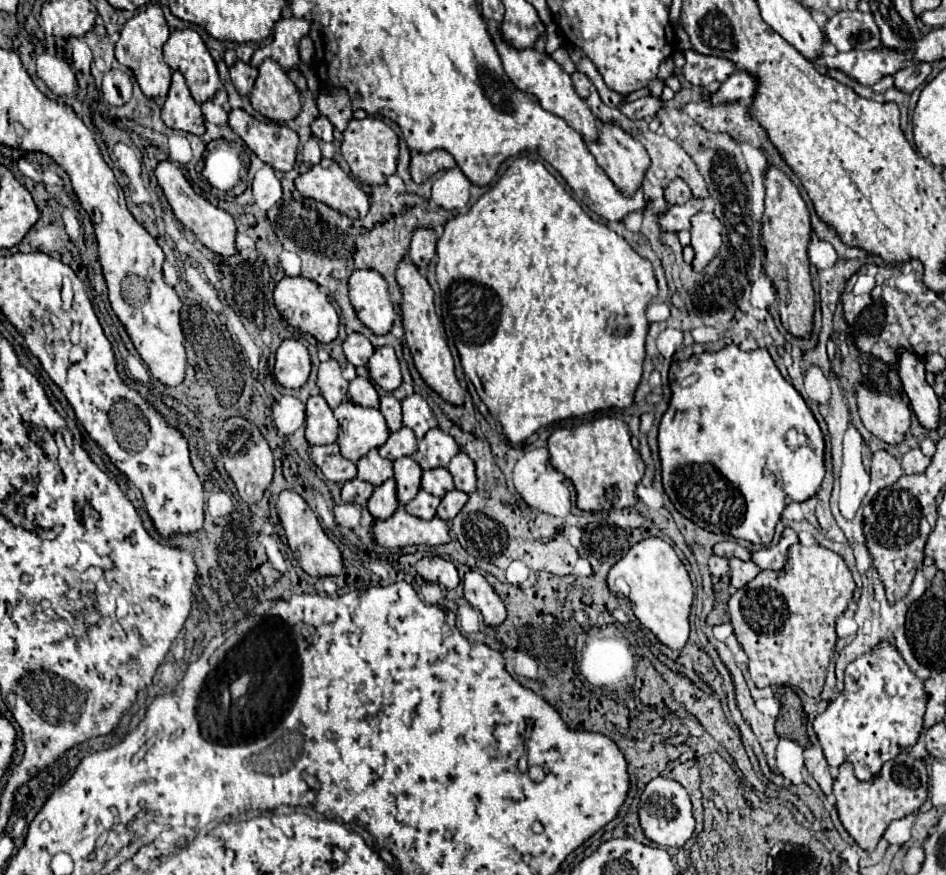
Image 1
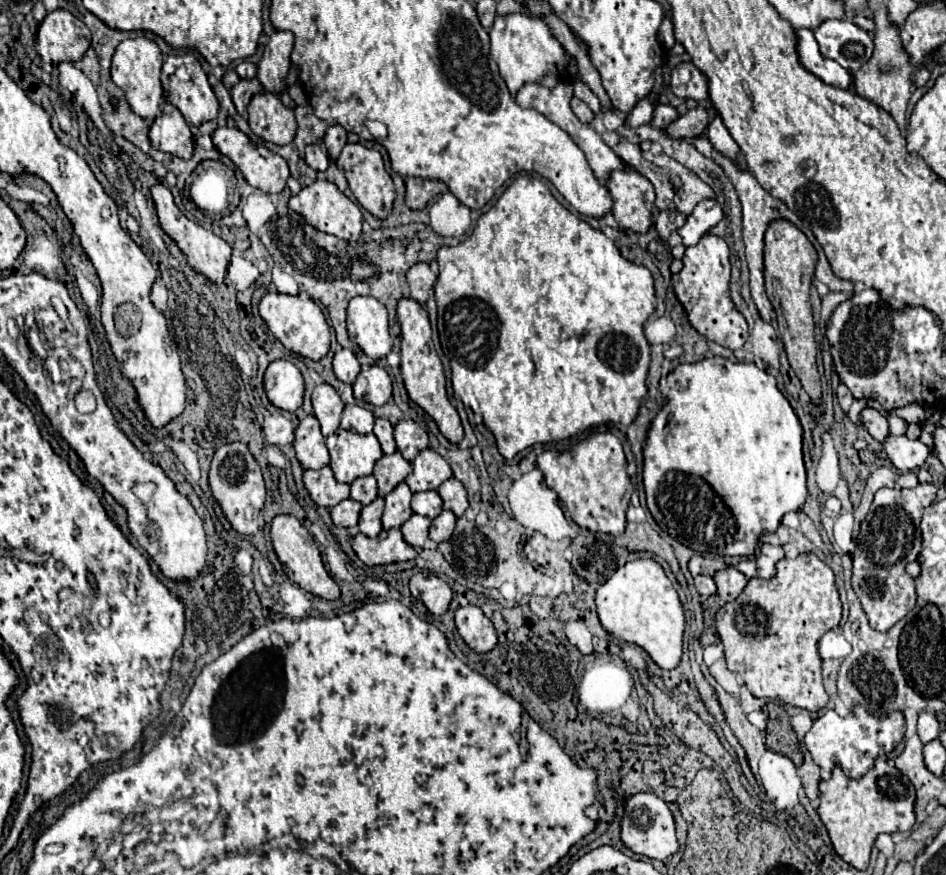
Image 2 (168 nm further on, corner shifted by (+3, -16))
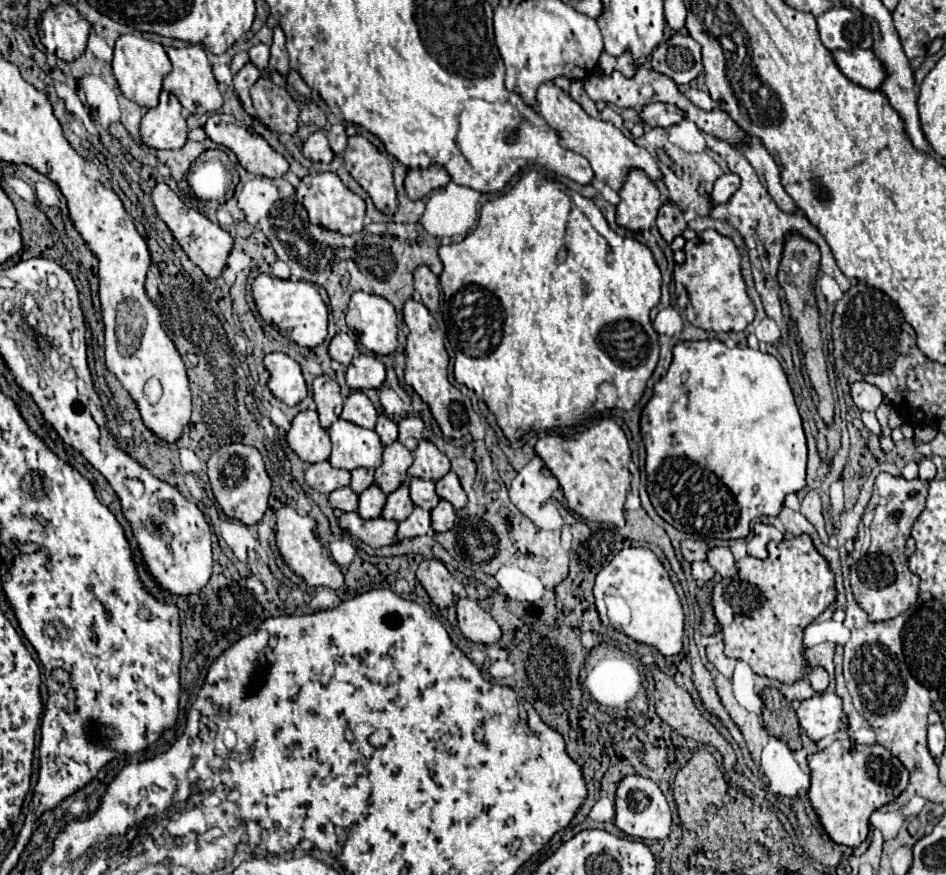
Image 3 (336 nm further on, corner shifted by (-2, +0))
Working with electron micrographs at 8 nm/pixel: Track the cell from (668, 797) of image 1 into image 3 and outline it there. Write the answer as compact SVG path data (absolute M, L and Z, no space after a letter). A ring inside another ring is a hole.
M627 776L617 788L615 800L615 826L633 838L665 840L671 832L671 810L661 788L643 776Z

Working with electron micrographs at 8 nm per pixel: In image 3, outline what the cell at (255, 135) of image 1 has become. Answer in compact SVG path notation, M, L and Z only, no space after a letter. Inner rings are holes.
M219 112L219 114L213 114L213 116L207 120L207 124L205 124L205 132L207 132L207 136L209 136L213 142L231 148L231 150L237 154L239 164L241 164L247 172L251 172L251 174L255 174L255 176L281 178L281 176L287 174L287 170L289 170L289 162L285 160L283 154L279 154L277 150L273 150L261 134L255 134L255 132L247 130L247 126L245 126L243 122L235 120L235 118L229 116L229 114L221 114L221 112Z

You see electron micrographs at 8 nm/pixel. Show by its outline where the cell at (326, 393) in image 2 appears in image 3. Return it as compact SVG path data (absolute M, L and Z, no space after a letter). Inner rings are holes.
M317 376L313 380L313 400L317 404L319 420L323 428L329 428L341 414L343 408L343 396L337 380L329 376Z

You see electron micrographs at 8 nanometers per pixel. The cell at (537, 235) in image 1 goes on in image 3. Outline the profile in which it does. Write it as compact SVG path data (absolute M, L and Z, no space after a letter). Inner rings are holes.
M531 168L507 194L485 202L481 208L477 228L471 234L467 234L465 240L441 246L439 258L443 262L443 272L439 276L441 290L445 296L443 320L447 324L447 336L455 350L454 378L467 388L483 386L483 400L487 408L495 414L497 424L511 442L517 442L523 434L533 430L576 425L584 416L591 416L593 412L603 412L611 408L631 410L641 400L647 382L659 362L657 332L651 326L649 312L653 306L657 306L661 298L661 272L651 250L645 244L637 242L635 238L623 238L615 234L593 200L579 196L565 184L545 178L545 174L541 174L537 168Z

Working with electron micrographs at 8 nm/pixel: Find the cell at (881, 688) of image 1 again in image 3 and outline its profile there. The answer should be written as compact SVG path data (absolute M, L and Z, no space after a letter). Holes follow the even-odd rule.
M831 692L815 694L809 700L803 700L799 710L799 724L813 742L819 742L827 736L835 736L847 728L847 716L841 708L841 698Z

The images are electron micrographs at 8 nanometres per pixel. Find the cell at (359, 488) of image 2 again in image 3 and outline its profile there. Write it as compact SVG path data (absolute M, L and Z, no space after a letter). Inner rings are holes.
M355 468L351 472L351 488L353 488L353 492L355 494L365 492L373 484L373 474L375 474L373 468Z

